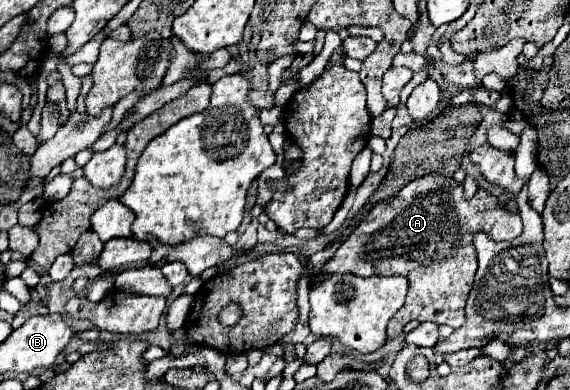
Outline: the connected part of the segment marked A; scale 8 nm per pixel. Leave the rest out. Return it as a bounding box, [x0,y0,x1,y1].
[311,173,523,339]

